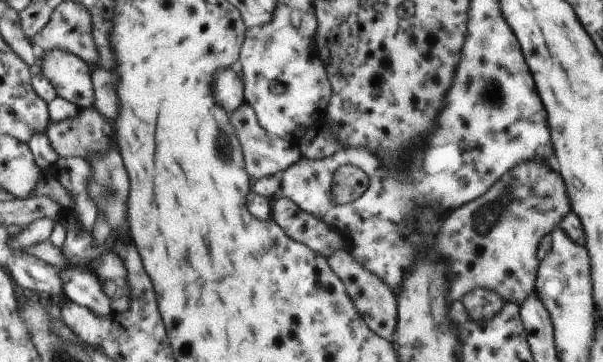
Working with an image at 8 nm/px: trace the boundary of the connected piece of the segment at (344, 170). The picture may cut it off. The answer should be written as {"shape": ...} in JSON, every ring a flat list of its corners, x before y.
{"shape":[[342,166,335,173,333,199,337,204,347,204,361,196,367,187,367,175,360,168]]}

